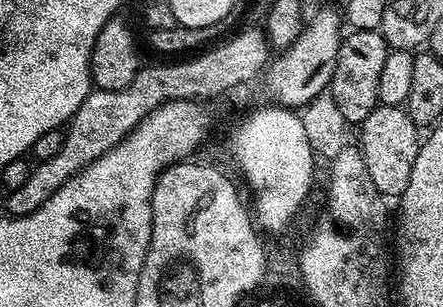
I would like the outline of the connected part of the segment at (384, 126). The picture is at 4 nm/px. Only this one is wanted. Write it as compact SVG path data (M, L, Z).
M376 106L366 117L366 121L359 124L360 143L358 150L364 158L366 173L370 173L370 181L374 181L374 189L385 197L399 197L404 194L406 185L410 185L410 173L414 169L414 161L420 152L422 142L421 132L410 121L404 107Z

